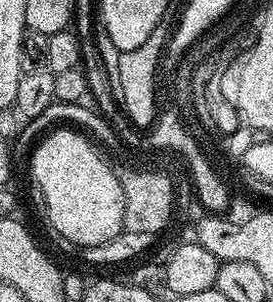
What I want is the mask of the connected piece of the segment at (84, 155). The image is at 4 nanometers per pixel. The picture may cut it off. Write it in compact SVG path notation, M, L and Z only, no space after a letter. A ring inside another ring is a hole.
M60 129L47 133L33 147L29 159L34 182L46 205L46 218L64 241L77 248L104 244L124 229L124 192L120 180L115 167L110 167L94 151L93 144L84 135Z

